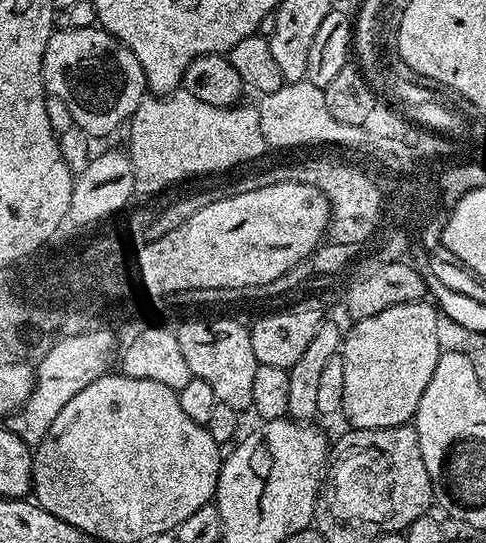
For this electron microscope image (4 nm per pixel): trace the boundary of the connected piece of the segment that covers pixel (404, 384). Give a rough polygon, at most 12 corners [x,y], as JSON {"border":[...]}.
{"border":[[431,302],[342,337],[352,429],[412,419],[437,370]]}

